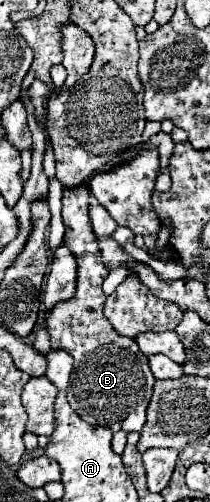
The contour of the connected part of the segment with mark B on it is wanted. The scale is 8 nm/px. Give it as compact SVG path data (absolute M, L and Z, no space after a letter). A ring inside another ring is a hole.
M64 187L62 197L62 219L66 225L66 247L78 261L78 291L76 297L58 303L48 317L46 329L50 335L52 349L62 349L72 355L74 369L70 375L68 403L72 409L90 425L102 425L112 431L142 431L146 421L146 407L150 403L154 375L148 365L148 357L142 355L134 339L126 339L114 331L110 321L104 317L104 293L102 283L108 275L100 259L96 235L88 217L88 187ZM118 345L118 347L102 347Z

